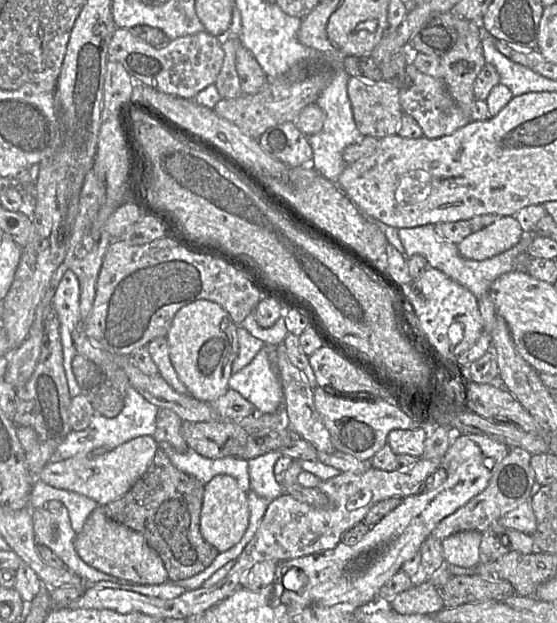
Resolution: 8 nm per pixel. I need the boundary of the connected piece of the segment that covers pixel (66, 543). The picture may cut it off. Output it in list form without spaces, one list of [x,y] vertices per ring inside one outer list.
[[[64,505],[58,511],[49,511],[45,507],[33,509],[32,520],[36,545],[50,548],[66,568],[78,575],[87,585],[98,581],[132,584],[96,570],[78,556],[75,550],[76,534],[72,530],[68,510]]]

